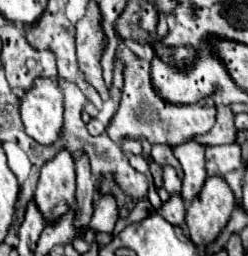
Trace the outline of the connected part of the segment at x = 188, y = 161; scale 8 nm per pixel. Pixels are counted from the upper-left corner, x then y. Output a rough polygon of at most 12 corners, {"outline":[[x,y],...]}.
{"outline":[[173,147],[185,171],[181,197],[191,203],[203,189],[205,147]]}

